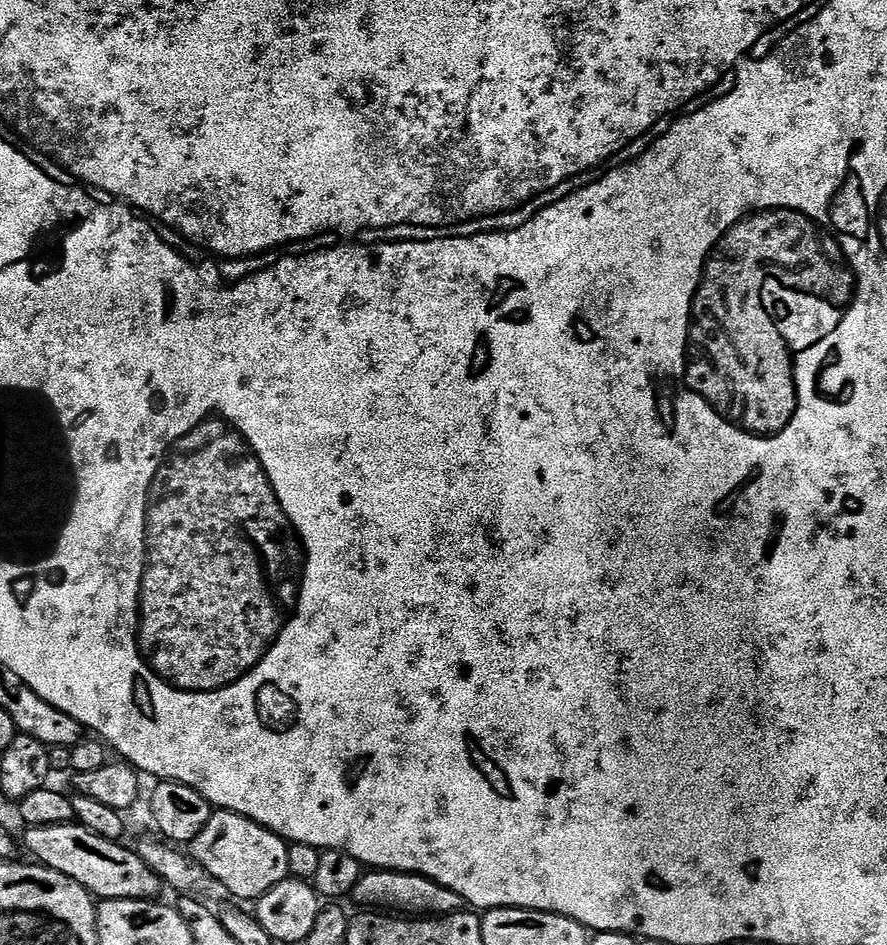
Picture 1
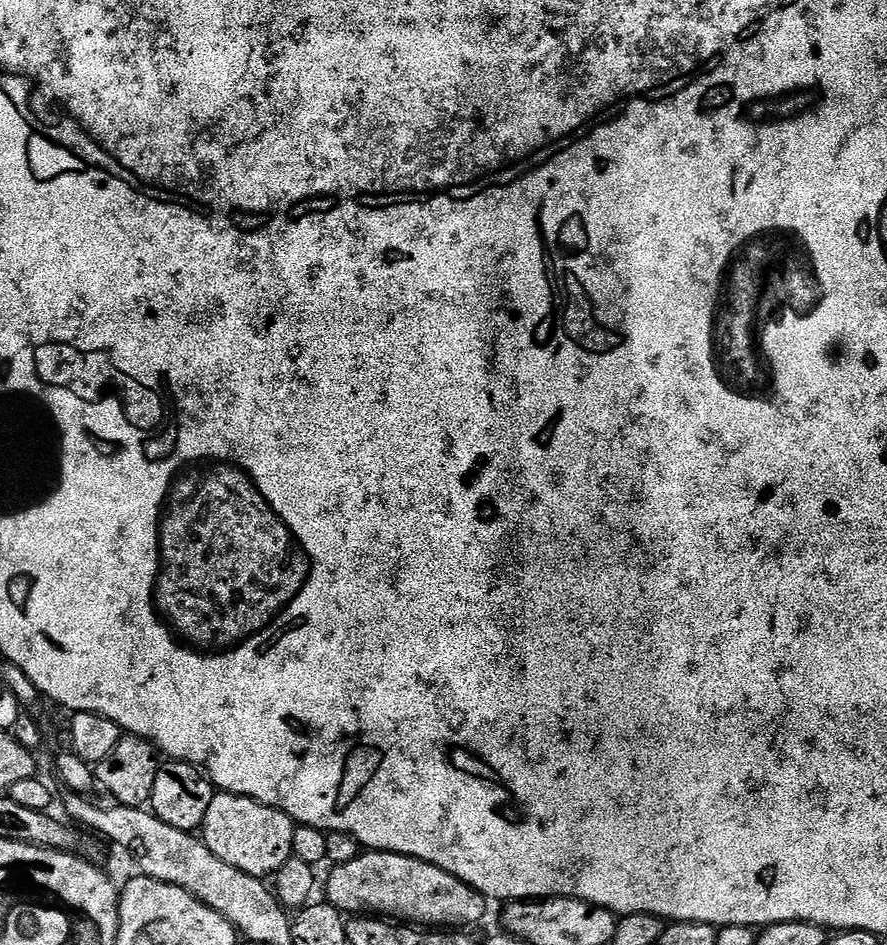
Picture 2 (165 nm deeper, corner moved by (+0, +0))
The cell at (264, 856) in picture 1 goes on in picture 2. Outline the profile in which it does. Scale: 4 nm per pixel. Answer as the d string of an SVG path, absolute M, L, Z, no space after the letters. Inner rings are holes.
M217 791L210 802L210 810L206 810L206 818L202 825L202 839L206 847L227 865L234 866L235 870L259 878L272 878L293 855L292 847L296 827L294 821L282 810L266 806L254 798Z

